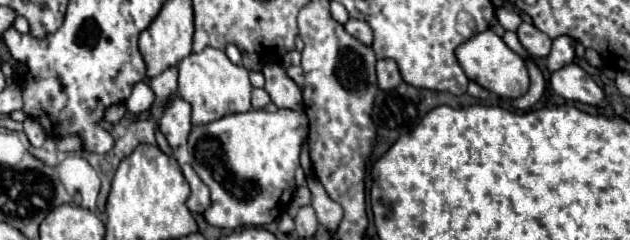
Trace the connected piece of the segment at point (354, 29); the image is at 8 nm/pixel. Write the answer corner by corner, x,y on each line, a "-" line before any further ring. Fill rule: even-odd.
349,20
343,28
345,28
345,32
347,32
347,34
355,36
357,40
361,40
361,42
363,42
363,44
367,44
367,46
373,42
373,32
371,32
369,24
367,24
367,22
363,22
363,20

